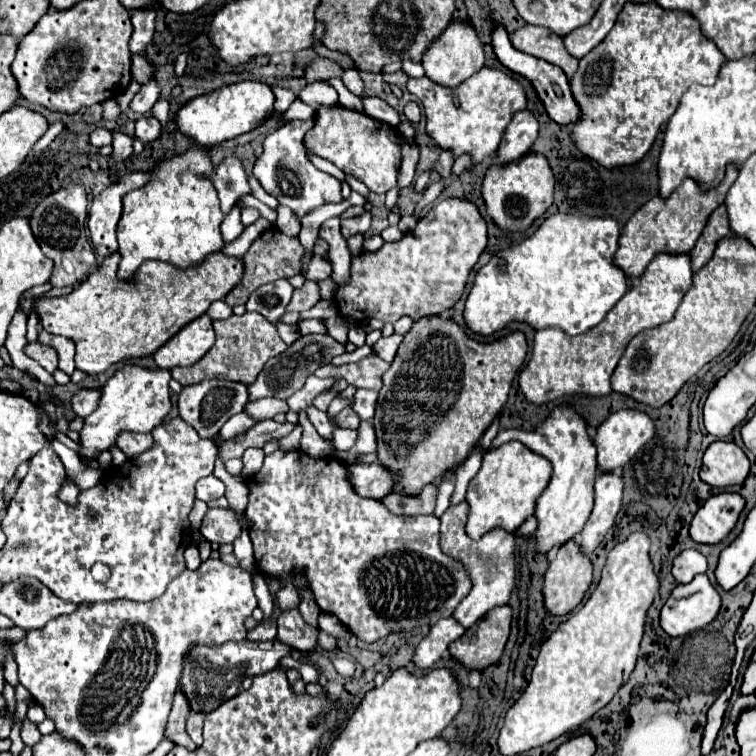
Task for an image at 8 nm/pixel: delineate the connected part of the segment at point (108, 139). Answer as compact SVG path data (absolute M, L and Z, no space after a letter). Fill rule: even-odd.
M98 127L98 129L94 129L92 133L90 133L90 137L88 137L88 143L92 145L92 147L104 147L104 145L110 145L112 143L112 133L108 131L108 129L104 129L104 127Z

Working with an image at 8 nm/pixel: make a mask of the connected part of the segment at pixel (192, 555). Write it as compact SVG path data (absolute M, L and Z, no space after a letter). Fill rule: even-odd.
M190 545L190 547L186 547L186 551L184 551L184 559L186 559L186 569L198 569L200 567L200 555L198 555L198 547L196 545Z

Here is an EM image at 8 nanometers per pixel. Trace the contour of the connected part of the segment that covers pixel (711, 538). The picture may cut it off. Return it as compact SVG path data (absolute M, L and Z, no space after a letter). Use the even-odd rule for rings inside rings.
M736 493L712 495L694 515L690 523L690 537L696 543L720 543L736 525L744 507L744 499Z

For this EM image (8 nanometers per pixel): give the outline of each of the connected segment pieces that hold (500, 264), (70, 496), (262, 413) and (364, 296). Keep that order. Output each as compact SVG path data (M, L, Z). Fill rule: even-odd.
M552 215L548 217L532 237L526 241L496 253L474 277L474 285L466 297L464 321L466 327L482 337L490 337L512 323L526 323L534 331L558 327L568 337L576 337L598 325L608 311L628 291L626 275L612 263L618 249L618 223L610 217L590 219L576 215Z
M66 477L62 481L62 489L58 493L58 499L66 501L66 505L78 505L78 493L80 493L80 487L70 477Z
M266 397L266 399L258 399L254 403L250 403L246 407L248 415L252 415L254 419L272 419L276 413L286 413L288 405L282 399L274 399L274 397Z
M446 199L422 217L414 231L396 243L384 243L376 253L352 257L350 279L334 295L340 317L360 325L368 319L396 323L408 315L414 321L450 309L464 293L470 269L486 249L486 221L466 199Z

